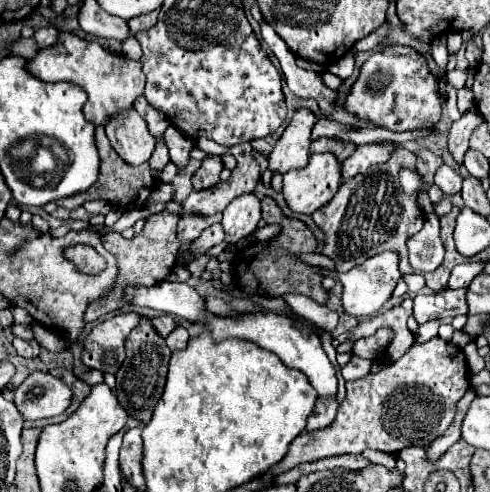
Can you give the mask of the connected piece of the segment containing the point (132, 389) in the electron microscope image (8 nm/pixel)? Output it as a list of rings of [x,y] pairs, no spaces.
[[[143,318],[143,324],[139,324],[125,340],[125,352],[127,358],[123,362],[123,366],[117,372],[117,386],[115,386],[115,394],[117,400],[121,404],[121,408],[135,420],[139,420],[141,424],[149,424],[153,410],[163,394],[163,386],[165,386],[165,378],[167,378],[167,364],[171,358],[171,350],[165,344],[163,338],[159,338],[153,330],[153,326],[149,324],[149,318]]]

